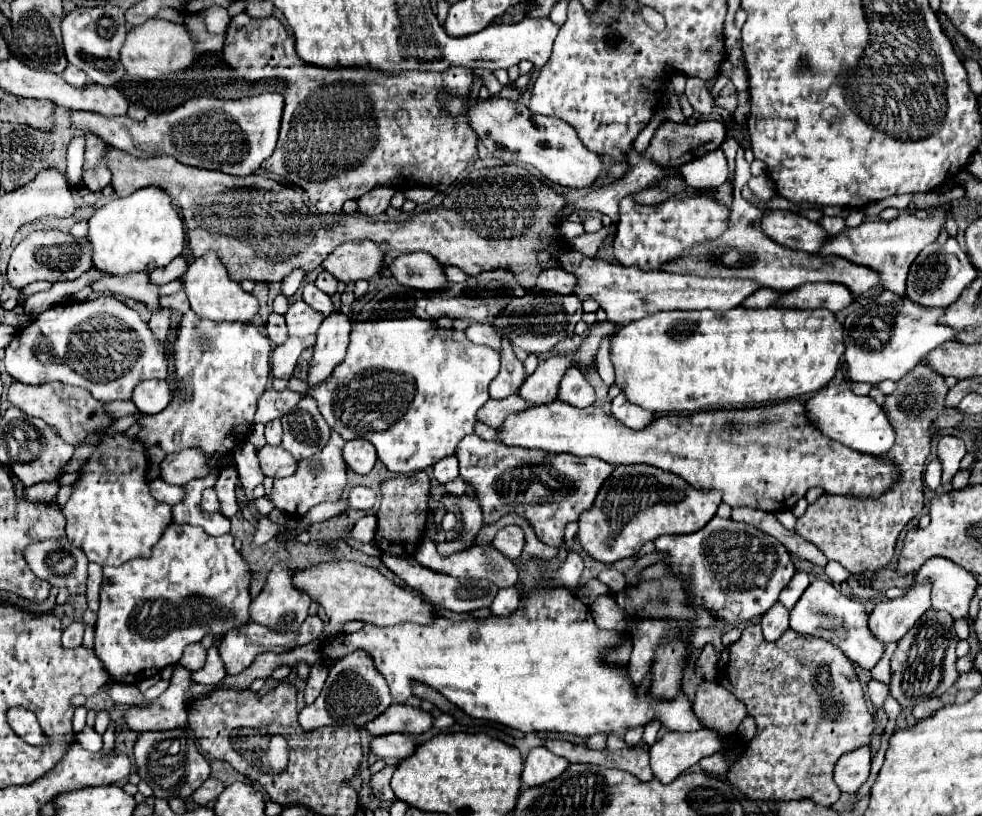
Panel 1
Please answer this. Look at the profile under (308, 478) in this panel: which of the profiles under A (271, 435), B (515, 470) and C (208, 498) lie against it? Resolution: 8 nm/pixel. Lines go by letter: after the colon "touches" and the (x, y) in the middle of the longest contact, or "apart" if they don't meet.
A: apart
B: apart
C: apart

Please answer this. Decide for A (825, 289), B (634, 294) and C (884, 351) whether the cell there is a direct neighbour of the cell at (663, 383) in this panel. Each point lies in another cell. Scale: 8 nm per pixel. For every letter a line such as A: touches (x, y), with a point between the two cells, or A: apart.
A: touches (807, 308)
B: touches (682, 309)
C: touches (843, 343)

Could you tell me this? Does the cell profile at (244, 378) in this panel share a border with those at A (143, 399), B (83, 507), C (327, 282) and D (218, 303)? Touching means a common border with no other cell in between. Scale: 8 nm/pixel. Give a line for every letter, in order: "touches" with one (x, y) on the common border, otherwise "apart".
A: touches (160, 411)
B: touches (142, 441)
C: apart
D: touches (217, 320)

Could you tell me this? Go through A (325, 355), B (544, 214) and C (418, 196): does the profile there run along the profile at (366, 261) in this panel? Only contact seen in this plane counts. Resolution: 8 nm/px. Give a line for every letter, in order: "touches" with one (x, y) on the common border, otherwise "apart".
A: apart
B: touches (364, 239)
C: apart

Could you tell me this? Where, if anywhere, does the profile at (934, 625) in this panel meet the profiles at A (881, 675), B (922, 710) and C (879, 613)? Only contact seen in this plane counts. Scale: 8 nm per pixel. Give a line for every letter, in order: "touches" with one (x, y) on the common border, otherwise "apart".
A: touches (890, 663)
B: touches (924, 701)
C: touches (912, 627)

